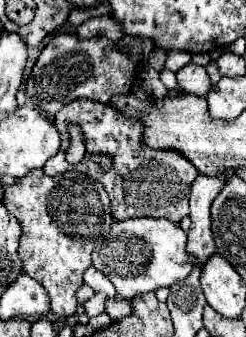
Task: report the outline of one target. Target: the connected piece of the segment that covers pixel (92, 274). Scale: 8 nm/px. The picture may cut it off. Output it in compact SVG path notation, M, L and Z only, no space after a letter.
M91 267L91 269L87 269L87 271L83 273L83 281L85 281L91 289L95 289L95 291L105 293L107 297L115 297L115 287L113 287L111 281L109 281L103 273L99 273L95 267Z

